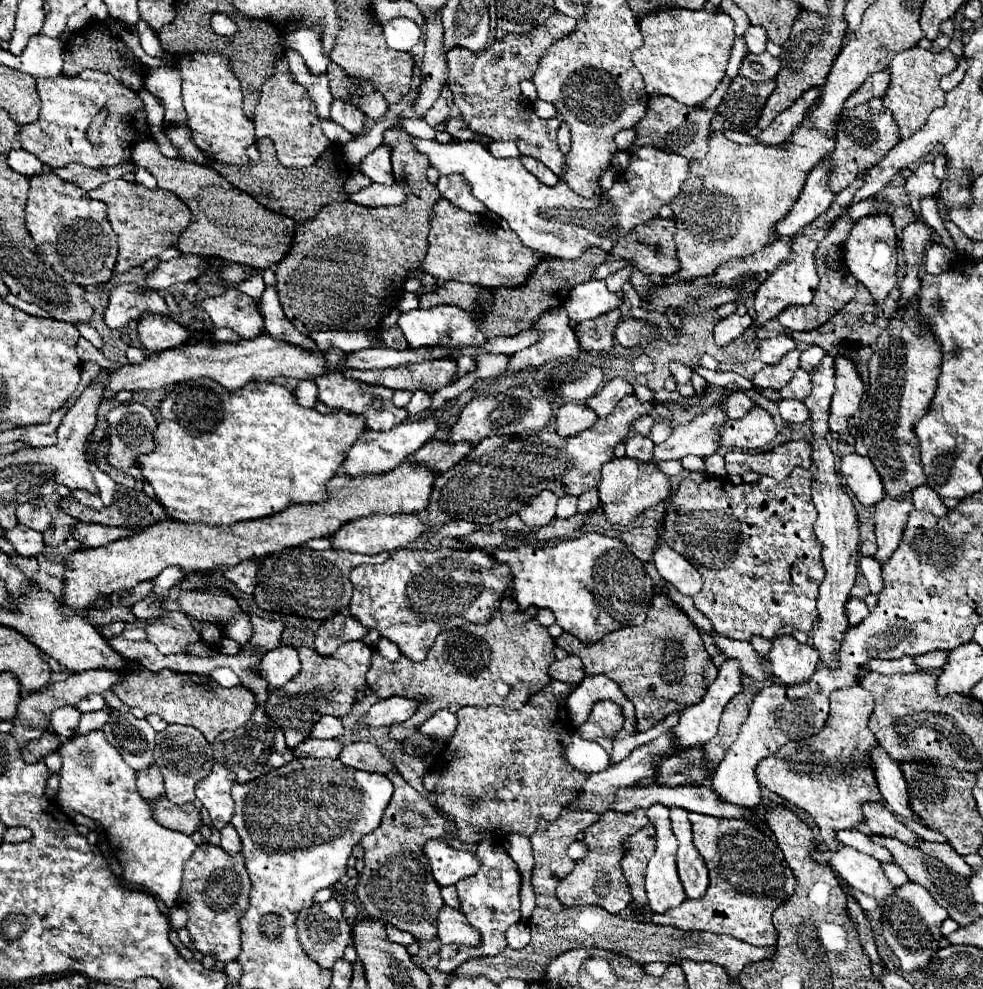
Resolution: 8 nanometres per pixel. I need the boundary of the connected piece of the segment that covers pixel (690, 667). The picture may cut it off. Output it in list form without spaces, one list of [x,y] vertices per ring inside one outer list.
[[[658,593],[652,599],[644,625],[612,631],[592,645],[564,633],[556,639],[556,645],[564,647],[570,655],[578,655],[588,675],[606,675],[620,685],[622,693],[636,707],[638,731],[648,731],[668,713],[700,703],[706,689],[718,677],[718,669],[706,653],[698,627],[666,597],[666,593]]]

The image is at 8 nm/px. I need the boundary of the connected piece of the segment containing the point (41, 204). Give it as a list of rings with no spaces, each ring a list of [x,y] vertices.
[[[48,171],[30,179],[26,201],[26,227],[36,243],[38,257],[70,283],[88,287],[104,283],[112,277],[118,257],[118,239],[108,223],[108,207],[96,201],[88,191],[60,179]]]

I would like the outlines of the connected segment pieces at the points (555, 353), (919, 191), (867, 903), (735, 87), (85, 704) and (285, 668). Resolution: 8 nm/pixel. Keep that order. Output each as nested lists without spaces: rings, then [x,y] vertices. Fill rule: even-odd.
[[[556,307],[552,311],[546,311],[534,323],[546,335],[538,343],[534,343],[532,347],[528,347],[520,353],[514,353],[510,359],[510,365],[508,365],[508,373],[516,373],[520,369],[538,369],[546,361],[552,361],[562,355],[576,357],[580,347],[576,343],[574,331],[570,329],[568,321],[570,319],[568,319],[566,309]]]
[[[930,161],[920,163],[916,171],[906,179],[906,191],[910,195],[910,205],[912,209],[920,211],[920,199],[926,195],[934,195],[938,191],[940,179],[934,175],[934,165]]]
[[[852,889],[852,893],[854,893],[854,897],[860,901],[860,905],[862,905],[866,911],[872,912],[880,907],[880,903],[878,903],[876,899],[872,899],[872,897],[868,897],[868,895],[864,895],[864,893],[860,893],[860,891],[856,891],[856,889]]]
[[[742,75],[734,77],[722,101],[726,103],[726,129],[732,131],[748,131],[756,127],[762,107],[770,93],[776,87],[776,79],[768,79],[768,83],[752,83]]]
[[[88,695],[84,697],[80,703],[76,703],[76,707],[86,713],[86,711],[102,711],[102,709],[108,709],[108,703],[102,695]]]
[[[292,645],[272,649],[272,651],[268,651],[268,653],[262,657],[262,661],[260,661],[260,675],[266,679],[268,691],[276,691],[276,689],[280,689],[282,685],[286,685],[298,671],[300,671],[300,659],[296,659],[296,649],[294,649]]]

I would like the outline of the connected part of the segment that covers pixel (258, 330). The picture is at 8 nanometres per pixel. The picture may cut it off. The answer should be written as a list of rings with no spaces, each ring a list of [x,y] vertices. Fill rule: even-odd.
[[[228,289],[224,295],[206,297],[202,309],[208,313],[216,327],[234,329],[242,339],[264,335],[264,319],[252,297],[238,289]]]

